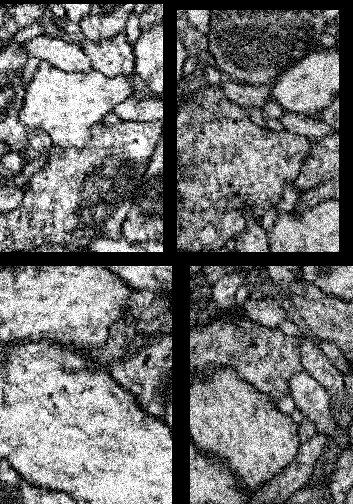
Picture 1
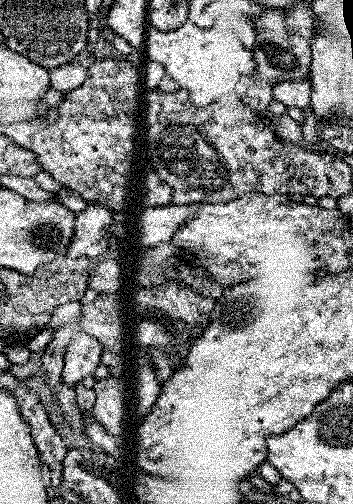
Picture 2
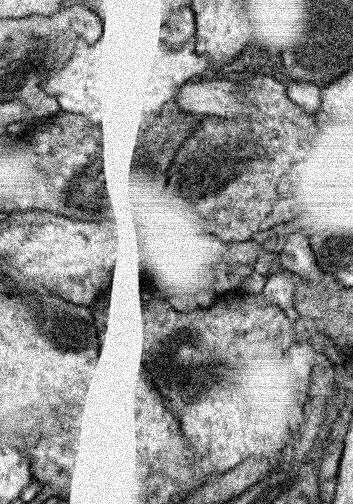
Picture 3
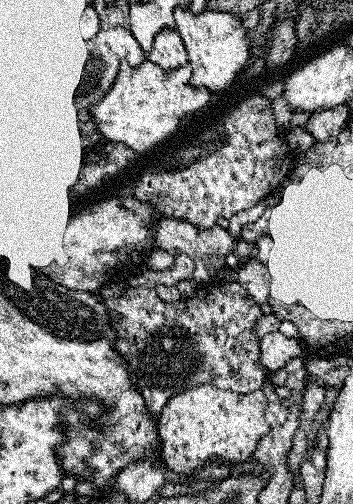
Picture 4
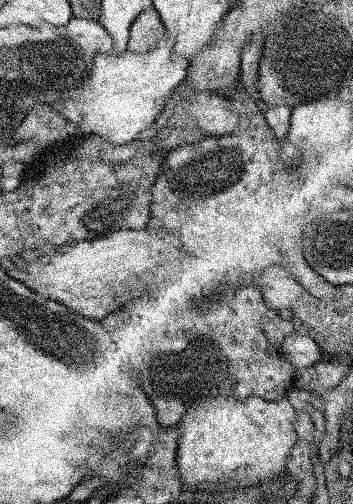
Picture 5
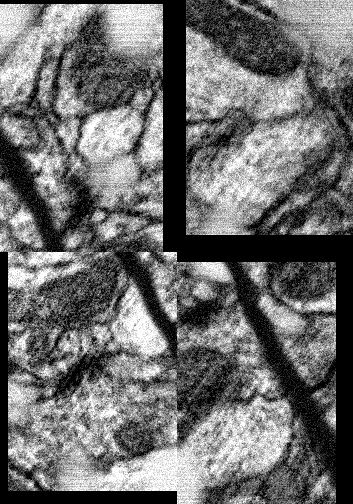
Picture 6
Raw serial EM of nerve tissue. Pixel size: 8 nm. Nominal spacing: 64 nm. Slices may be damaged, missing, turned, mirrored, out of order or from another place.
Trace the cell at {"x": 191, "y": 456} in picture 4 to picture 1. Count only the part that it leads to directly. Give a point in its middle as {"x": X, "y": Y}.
{"x": 226, "y": 417}

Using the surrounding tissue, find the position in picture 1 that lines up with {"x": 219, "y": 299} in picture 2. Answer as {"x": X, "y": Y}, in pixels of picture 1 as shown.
{"x": 104, "y": 357}

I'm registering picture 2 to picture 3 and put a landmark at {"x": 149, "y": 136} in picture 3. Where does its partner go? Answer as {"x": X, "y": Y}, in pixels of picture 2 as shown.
{"x": 179, "y": 115}

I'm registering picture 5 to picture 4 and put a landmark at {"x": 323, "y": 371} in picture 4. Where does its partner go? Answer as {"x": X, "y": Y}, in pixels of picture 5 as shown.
{"x": 345, "y": 376}

